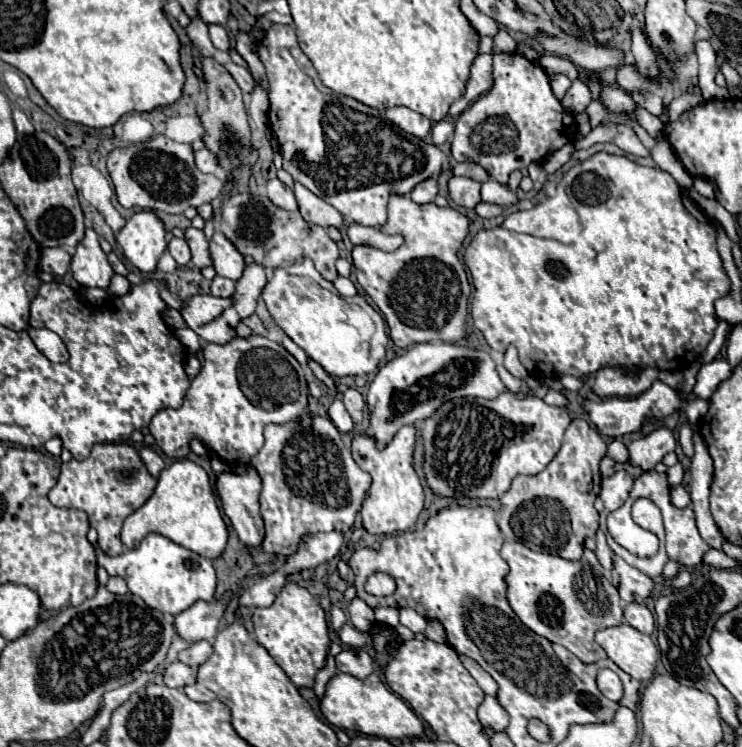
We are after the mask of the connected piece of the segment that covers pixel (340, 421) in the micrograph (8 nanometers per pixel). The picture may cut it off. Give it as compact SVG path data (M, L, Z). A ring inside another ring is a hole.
M334 400L332 406L330 406L330 410L328 410L328 414L330 414L330 420L334 422L334 426L338 428L340 434L350 434L352 432L354 422L352 422L350 414L346 412L342 400Z

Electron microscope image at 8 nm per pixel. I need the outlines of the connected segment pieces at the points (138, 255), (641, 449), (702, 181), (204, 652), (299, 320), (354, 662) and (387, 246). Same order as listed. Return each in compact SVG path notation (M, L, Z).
M148 210L134 214L116 234L116 240L122 246L126 260L146 274L156 270L158 258L166 250L164 224L154 212Z
M664 426L656 428L654 432L630 442L628 462L642 470L654 470L654 466L662 462L662 458L668 452L674 452L674 446L676 446L676 440L673 432Z
M694 178L694 188L704 196L704 198L714 198L714 186L706 178Z
M200 640L200 642L194 642L190 648L182 650L180 656L178 656L178 660L184 662L184 664L188 664L188 666L192 666L192 668L198 668L200 664L204 664L208 660L210 654L212 654L210 642Z
M310 258L290 264L288 272L276 268L272 280L262 290L274 322L330 376L342 378L374 372L384 360L388 345L387 325L382 314L359 294L342 297L332 282L320 276Z
M350 648L350 650L342 650L336 656L336 668L356 678L366 678L374 672L374 660L370 658L368 652L360 648Z
M352 224L348 228L348 238L352 240L352 244L374 246L374 248L384 250L384 252L392 252L392 250L400 248L404 242L404 238L400 234L390 236L378 228L370 228L370 226L362 226L362 224Z

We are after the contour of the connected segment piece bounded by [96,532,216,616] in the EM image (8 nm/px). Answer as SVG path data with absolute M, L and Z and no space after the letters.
M148 534L138 548L126 550L120 556L106 556L96 546L98 566L102 566L110 576L120 576L126 580L132 594L140 596L150 608L164 614L180 614L198 600L210 602L216 592L216 572L212 560L182 548L180 544L164 538L162 534Z

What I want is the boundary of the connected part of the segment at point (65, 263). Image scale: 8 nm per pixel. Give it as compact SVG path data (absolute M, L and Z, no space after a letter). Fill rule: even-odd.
M42 248L40 250L40 270L52 276L64 276L70 268L70 254L62 248Z

